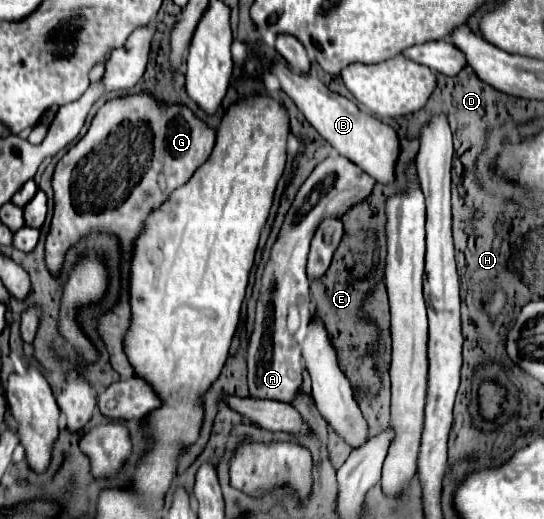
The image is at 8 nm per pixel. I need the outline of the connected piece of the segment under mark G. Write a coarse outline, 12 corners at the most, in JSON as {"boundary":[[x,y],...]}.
{"boundary":[[149,92],[107,100],[57,162],[45,266],[131,246],[215,130]]}

